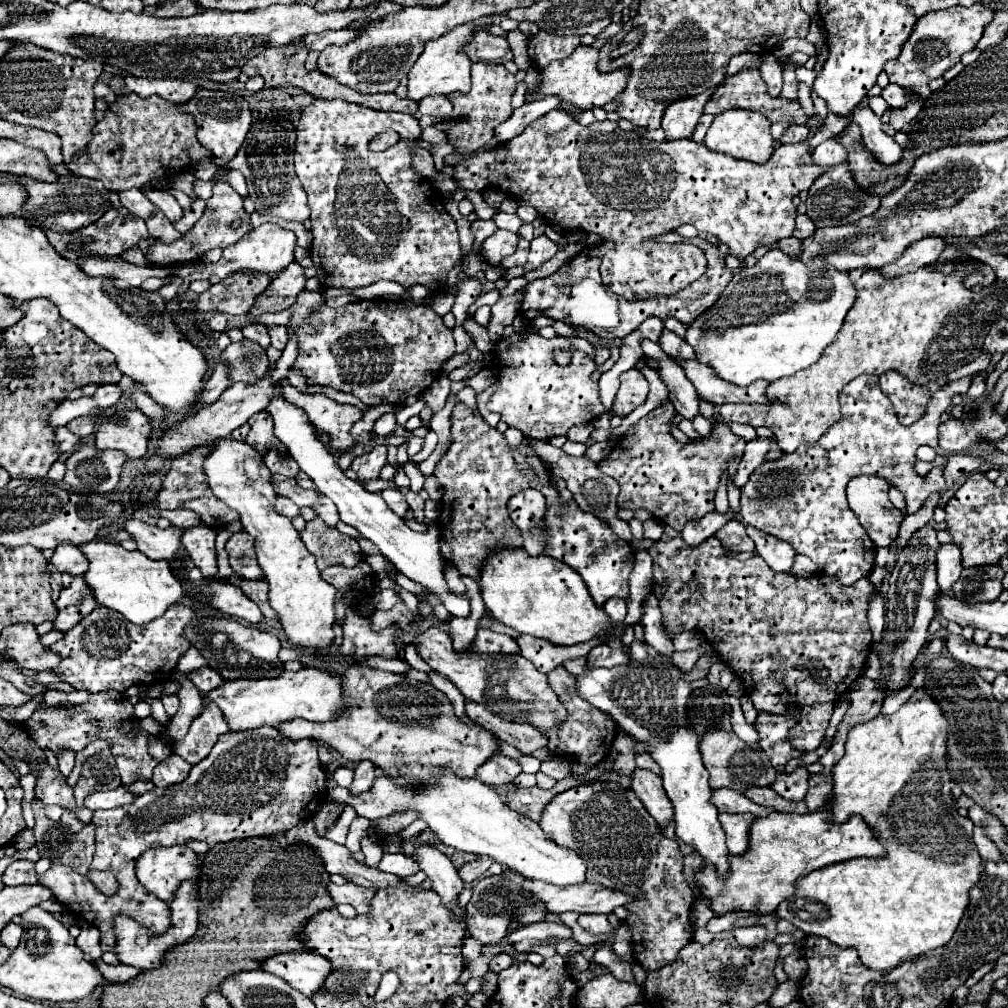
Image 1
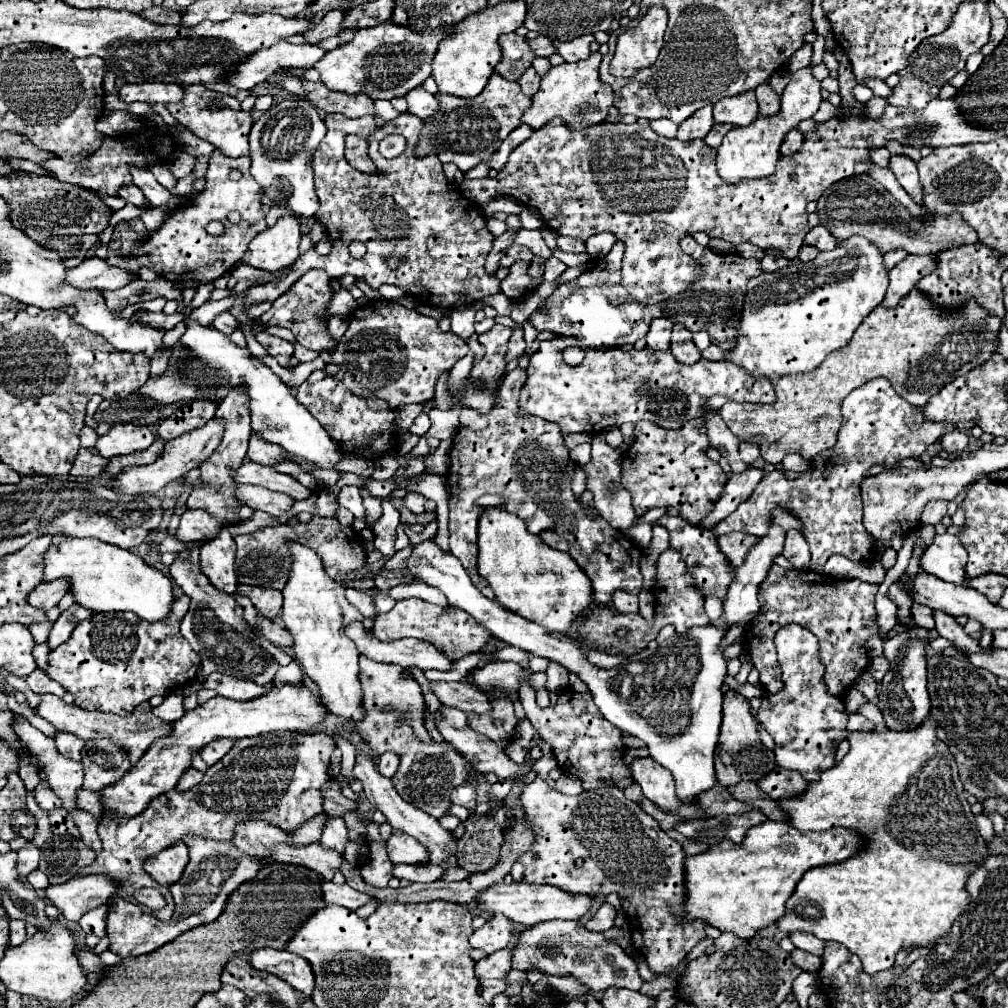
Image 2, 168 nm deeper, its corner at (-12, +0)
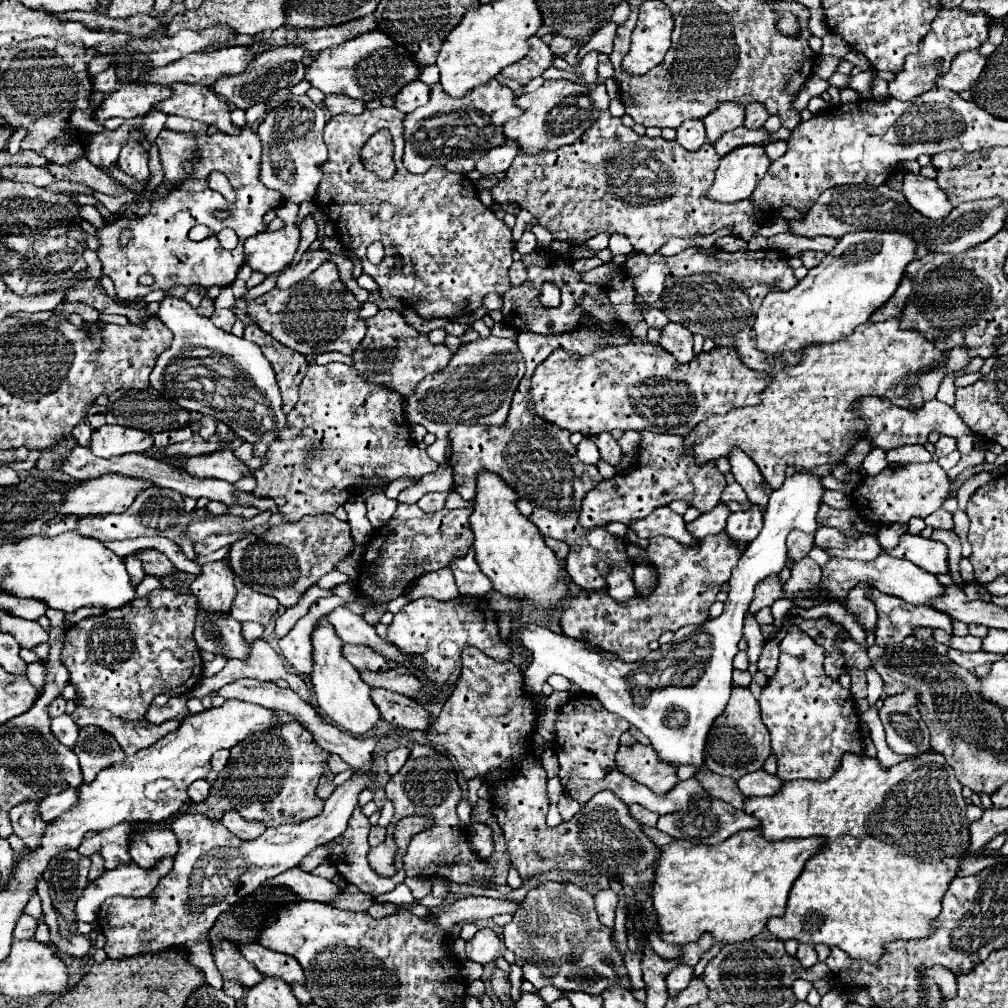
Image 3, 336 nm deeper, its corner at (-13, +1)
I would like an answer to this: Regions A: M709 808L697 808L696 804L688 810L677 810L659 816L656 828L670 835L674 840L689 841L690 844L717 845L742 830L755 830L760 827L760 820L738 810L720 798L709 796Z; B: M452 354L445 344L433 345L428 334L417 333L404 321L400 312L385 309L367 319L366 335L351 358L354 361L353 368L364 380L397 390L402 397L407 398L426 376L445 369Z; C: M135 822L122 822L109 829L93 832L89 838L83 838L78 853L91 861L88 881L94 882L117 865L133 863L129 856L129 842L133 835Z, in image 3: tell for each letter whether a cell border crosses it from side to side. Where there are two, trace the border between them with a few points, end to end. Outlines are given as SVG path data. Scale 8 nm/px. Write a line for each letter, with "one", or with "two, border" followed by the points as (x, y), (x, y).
A: one
B: one
C: two, border (88, 857), (93, 852), (98, 853), (103, 859), (105, 869)

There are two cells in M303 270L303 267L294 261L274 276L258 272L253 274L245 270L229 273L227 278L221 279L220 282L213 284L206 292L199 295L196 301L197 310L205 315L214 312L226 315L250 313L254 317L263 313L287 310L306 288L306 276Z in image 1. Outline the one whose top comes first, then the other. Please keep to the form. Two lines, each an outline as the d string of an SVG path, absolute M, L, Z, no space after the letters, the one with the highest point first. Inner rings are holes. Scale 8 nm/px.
M294 261L274 275L267 290L264 290L254 301L250 314L255 317L259 314L281 312L290 308L306 288L306 276L303 270L303 267Z
M236 271L236 273L229 273L227 278L221 279L217 284L213 284L206 292L199 295L196 301L197 310L205 315L220 312L226 315L242 315L248 314L254 301L264 290L267 290L269 284L272 282L272 275L258 273L253 274L249 271Z

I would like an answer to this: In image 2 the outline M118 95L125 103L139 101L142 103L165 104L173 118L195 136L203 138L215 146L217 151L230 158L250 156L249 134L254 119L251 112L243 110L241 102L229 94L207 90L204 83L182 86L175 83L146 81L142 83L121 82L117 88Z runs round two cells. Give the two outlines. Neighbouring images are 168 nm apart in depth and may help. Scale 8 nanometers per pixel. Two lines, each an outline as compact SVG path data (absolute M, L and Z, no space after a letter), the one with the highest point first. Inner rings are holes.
M146 81L142 83L121 82L117 88L118 95L125 103L139 101L142 103L172 104L181 101L185 90L180 84Z
M204 83L182 86L185 94L181 101L166 105L173 118L195 136L215 146L217 151L230 158L250 156L249 134L254 119L251 112L243 110L241 102L229 94L207 90Z

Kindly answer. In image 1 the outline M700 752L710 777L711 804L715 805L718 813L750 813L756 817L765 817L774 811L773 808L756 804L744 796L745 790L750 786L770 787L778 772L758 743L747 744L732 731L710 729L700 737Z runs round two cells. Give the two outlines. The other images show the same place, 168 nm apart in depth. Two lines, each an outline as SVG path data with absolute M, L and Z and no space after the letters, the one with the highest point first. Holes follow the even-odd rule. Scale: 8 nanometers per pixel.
M710 729L700 737L700 752L712 790L727 787L736 793L744 793L750 786L770 787L778 772L758 743L747 744L732 731Z
M727 787L712 790L711 797L711 804L715 805L718 813L750 813L756 817L765 817L774 811L773 808L752 802L744 796L744 793L736 793L736 790L727 789Z

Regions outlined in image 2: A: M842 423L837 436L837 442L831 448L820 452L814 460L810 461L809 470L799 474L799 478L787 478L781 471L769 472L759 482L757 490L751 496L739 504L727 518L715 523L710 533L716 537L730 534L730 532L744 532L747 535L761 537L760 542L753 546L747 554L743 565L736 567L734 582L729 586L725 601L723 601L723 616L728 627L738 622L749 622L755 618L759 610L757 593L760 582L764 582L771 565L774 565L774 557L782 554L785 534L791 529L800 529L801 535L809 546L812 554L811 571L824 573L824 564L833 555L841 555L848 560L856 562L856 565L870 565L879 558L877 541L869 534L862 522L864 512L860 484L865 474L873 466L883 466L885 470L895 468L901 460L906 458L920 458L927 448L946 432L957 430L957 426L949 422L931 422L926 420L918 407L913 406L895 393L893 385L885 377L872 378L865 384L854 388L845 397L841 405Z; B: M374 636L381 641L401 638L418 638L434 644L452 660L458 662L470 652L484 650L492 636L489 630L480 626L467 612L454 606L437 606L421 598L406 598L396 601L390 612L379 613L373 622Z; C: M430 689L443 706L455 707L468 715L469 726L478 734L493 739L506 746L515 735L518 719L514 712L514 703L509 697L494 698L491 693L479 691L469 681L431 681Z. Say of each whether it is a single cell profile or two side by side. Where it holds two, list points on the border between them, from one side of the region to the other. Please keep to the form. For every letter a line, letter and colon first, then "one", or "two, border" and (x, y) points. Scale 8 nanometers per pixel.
A: two, border (800, 528), (799, 520), (792, 513), (777, 508), (771, 515), (770, 527), (761, 537)
B: one
C: two, border (485, 692), (492, 709), (488, 713), (470, 713), (468, 715)

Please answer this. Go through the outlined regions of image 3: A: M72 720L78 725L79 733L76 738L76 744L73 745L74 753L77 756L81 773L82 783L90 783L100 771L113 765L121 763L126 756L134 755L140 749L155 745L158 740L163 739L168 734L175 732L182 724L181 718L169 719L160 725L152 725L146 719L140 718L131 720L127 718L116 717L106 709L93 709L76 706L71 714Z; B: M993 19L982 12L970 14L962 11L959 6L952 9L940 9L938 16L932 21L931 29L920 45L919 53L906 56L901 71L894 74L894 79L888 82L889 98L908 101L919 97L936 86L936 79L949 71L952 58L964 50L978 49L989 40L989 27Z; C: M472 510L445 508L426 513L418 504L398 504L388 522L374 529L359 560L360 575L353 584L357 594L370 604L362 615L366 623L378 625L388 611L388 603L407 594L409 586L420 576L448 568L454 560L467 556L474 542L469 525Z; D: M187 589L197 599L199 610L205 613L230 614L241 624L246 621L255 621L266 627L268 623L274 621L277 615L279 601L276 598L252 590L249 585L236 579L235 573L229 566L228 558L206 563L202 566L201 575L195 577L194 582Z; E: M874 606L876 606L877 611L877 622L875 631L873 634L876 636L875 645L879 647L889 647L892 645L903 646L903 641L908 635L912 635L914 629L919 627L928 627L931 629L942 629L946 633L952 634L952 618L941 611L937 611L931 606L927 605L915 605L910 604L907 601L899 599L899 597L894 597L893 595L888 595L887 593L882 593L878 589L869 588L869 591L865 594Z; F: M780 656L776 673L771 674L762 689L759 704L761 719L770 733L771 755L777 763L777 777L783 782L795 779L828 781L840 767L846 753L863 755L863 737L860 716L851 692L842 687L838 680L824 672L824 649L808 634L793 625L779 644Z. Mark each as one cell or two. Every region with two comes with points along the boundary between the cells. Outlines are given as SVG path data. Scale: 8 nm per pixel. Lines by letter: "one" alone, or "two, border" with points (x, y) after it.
A: two, border (79, 728), (85, 724), (100, 726), (115, 738), (126, 755)
B: one
C: one
D: two, border (236, 579), (234, 582), (236, 591), (229, 613)
E: one
F: one

